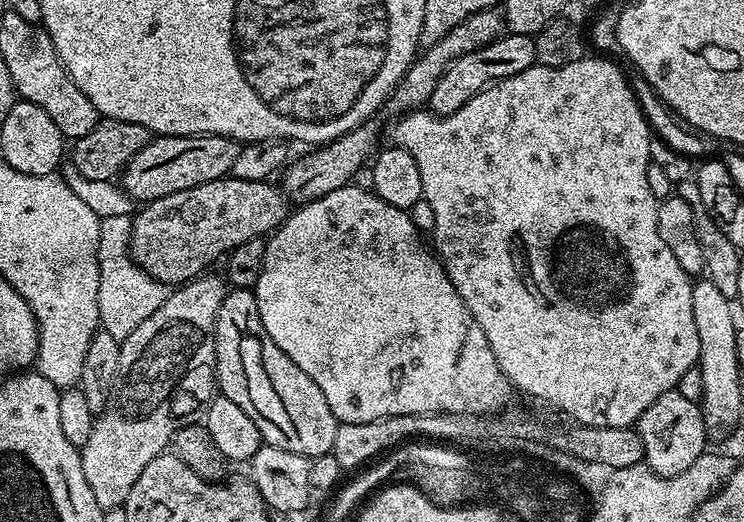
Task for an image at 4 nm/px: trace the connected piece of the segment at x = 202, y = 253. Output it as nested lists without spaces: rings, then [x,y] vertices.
[[[229,175],[222,180],[206,182],[178,194],[166,194],[166,198],[149,200],[140,213],[132,216],[132,257],[136,264],[146,270],[158,282],[169,286],[187,284],[197,276],[207,273],[216,259],[227,257],[242,242],[267,237],[276,231],[290,215],[290,201],[275,183],[266,180],[240,180]]]

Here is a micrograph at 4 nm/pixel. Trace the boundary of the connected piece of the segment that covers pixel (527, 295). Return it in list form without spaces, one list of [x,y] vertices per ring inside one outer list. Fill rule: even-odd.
[[[588,54],[581,60],[557,68],[535,63],[532,67],[522,70],[510,78],[489,84],[487,88],[474,94],[474,98],[470,98],[470,102],[466,102],[466,106],[462,106],[462,110],[454,110],[454,114],[449,116],[435,116],[430,110],[413,110],[401,115],[397,119],[400,121],[392,128],[391,143],[397,148],[405,148],[414,158],[414,162],[418,162],[418,174],[422,174],[422,190],[424,191],[422,199],[430,202],[430,207],[434,210],[434,230],[430,233],[434,251],[439,256],[441,264],[444,265],[450,282],[454,282],[454,290],[458,290],[458,294],[462,298],[462,302],[466,302],[470,314],[474,314],[478,326],[482,326],[482,334],[486,334],[486,342],[490,342],[490,350],[494,350],[494,358],[498,358],[500,373],[503,374],[509,385],[513,389],[521,388],[528,396],[537,396],[538,399],[553,404],[558,411],[565,412],[572,419],[569,421],[575,422],[577,425],[586,428],[601,428],[602,426],[631,428],[652,403],[658,398],[662,398],[662,394],[675,389],[678,378],[682,378],[682,374],[686,374],[686,370],[699,365],[700,343],[698,342],[698,330],[694,326],[694,309],[690,303],[693,277],[688,276],[686,270],[682,270],[682,266],[678,266],[674,254],[670,254],[670,246],[666,246],[666,242],[662,242],[662,234],[658,234],[658,210],[656,209],[658,201],[654,198],[654,194],[650,194],[650,182],[646,178],[646,170],[652,163],[650,144],[654,139],[654,133],[648,129],[648,120],[644,117],[644,112],[640,109],[640,104],[636,101],[636,96],[632,93],[627,78],[620,73],[619,66],[611,64],[611,59],[596,56]]]

